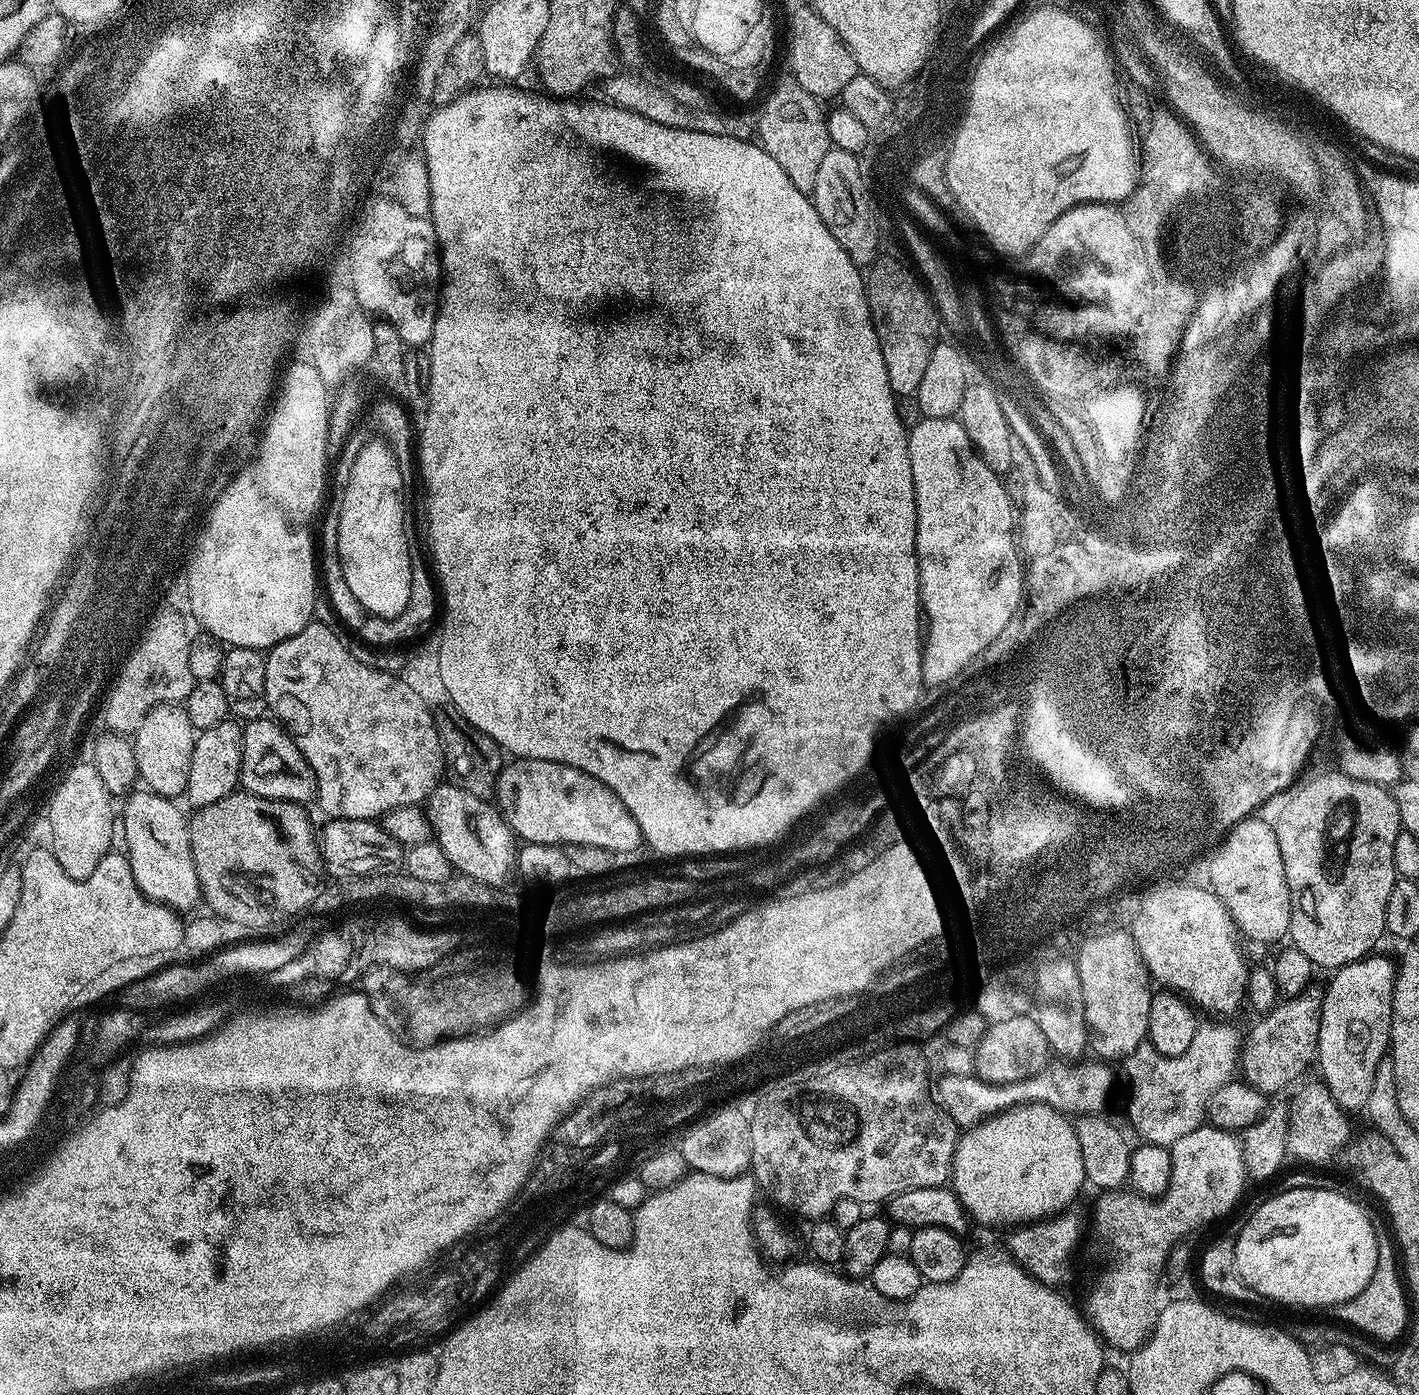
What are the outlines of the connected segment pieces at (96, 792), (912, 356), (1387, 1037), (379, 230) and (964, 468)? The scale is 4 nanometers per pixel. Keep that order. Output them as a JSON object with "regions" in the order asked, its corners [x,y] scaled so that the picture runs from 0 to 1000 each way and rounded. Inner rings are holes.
{"regions":[[[[63,546],[53,548],[35,581],[37,595],[35,609],[39,614],[41,621],[44,621],[44,624],[49,627],[49,629],[63,630],[66,624],[69,624],[69,618],[72,618],[72,615],[80,607],[79,576],[80,572],[75,566],[75,563],[72,563],[72,558],[67,549]]],[[[628,182],[619,185],[615,188],[612,194],[610,200],[612,221],[622,259],[624,259],[628,280],[633,285],[642,285],[649,276],[650,266],[657,253],[655,244],[658,238],[658,225],[652,211],[648,209],[649,206],[643,201],[643,196],[634,184]]],[[[965,684],[948,694],[941,695],[939,703],[933,711],[933,718],[930,725],[930,738],[927,748],[927,756],[932,776],[937,781],[942,794],[948,798],[953,799],[958,794],[965,794],[970,782],[970,768],[973,760],[980,754],[981,745],[981,705],[984,703],[984,692],[975,685]]],[[[267,146],[262,149],[263,156],[259,156],[259,161],[254,164],[254,170],[252,170],[249,175],[249,179],[247,180],[244,189],[245,194],[249,199],[251,209],[254,211],[254,215],[257,216],[257,221],[259,225],[267,228],[270,232],[278,234],[278,237],[280,237],[280,239],[283,242],[285,248],[290,247],[296,247],[293,248],[299,248],[302,246],[306,239],[306,231],[307,230],[307,223],[310,222],[310,210],[311,209],[311,193],[310,191],[310,177],[307,175],[307,166],[304,161],[304,157],[301,154],[294,158],[290,158],[290,156],[286,155],[282,149],[276,148],[276,146]]],[[[655,298],[646,300],[646,305],[642,305],[640,311],[640,325],[641,325],[641,337],[643,338],[643,343],[644,347],[644,360],[646,361],[646,399],[647,400],[647,411],[648,412],[648,432],[652,433],[654,435],[657,442],[657,457],[655,459],[654,470],[652,474],[652,482],[653,482],[653,488],[664,488],[667,487],[668,485],[671,485],[671,482],[674,482],[674,479],[677,479],[682,471],[685,470],[686,467],[691,467],[691,465],[693,464],[693,462],[696,461],[696,459],[699,459],[699,456],[703,457],[705,454],[709,445],[711,444],[711,439],[715,435],[717,424],[718,424],[718,410],[717,410],[717,398],[715,394],[717,392],[717,388],[715,386],[715,365],[712,357],[710,356],[710,351],[708,345],[705,343],[703,338],[698,337],[698,334],[695,334],[695,331],[691,325],[689,324],[688,320],[684,317],[684,314],[681,311],[681,308],[678,306],[676,300],[667,298],[667,300],[655,300]]]]}

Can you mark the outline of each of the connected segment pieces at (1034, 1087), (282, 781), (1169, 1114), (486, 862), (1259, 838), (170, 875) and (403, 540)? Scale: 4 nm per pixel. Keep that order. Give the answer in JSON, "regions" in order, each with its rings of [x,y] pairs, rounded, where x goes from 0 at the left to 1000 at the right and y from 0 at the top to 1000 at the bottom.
{"regions":[[[[739,761],[736,763],[736,766],[734,766],[733,768],[729,769],[729,771],[723,773],[720,773],[719,775],[713,775],[709,776],[708,777],[699,777],[698,775],[693,775],[691,773],[690,771],[686,770],[684,771],[667,771],[663,771],[662,772],[662,775],[659,775],[658,777],[658,785],[662,792],[663,794],[665,795],[665,797],[668,801],[674,805],[674,809],[681,810],[686,809],[687,806],[691,806],[693,803],[696,802],[697,800],[703,800],[704,797],[708,797],[710,794],[716,794],[719,791],[736,791],[737,793],[740,793],[743,796],[746,796],[746,797],[751,799],[775,799],[779,796],[778,794],[781,791],[781,785],[784,783],[784,768],[780,762],[778,761],[772,761],[775,763],[761,763],[764,761],[744,761],[747,763],[743,763],[743,761]]],[[[192,515],[174,517],[171,526],[171,552],[168,564],[191,573],[204,573],[216,577],[223,569],[223,558],[210,535],[203,528],[199,519]]],[[[846,733],[841,747],[836,756],[820,757],[808,747],[803,748],[799,756],[792,758],[791,765],[795,771],[798,784],[795,786],[795,803],[808,820],[825,822],[830,816],[844,810],[851,799],[853,786],[860,778],[869,776],[872,771],[875,751],[875,740],[868,734]]],[[[313,561],[302,571],[300,581],[307,604],[314,609],[314,615],[317,615],[323,627],[347,634],[359,633],[358,627],[362,625],[365,602],[349,576],[326,566],[321,561]]],[[[879,586],[869,592],[854,611],[852,618],[853,639],[867,655],[875,672],[896,677],[908,670],[911,664],[911,641],[903,621],[901,601],[892,587]]],[[[94,566],[89,568],[87,576],[87,608],[87,610],[92,618],[92,624],[94,627],[94,632],[100,638],[100,641],[106,645],[111,645],[113,648],[117,648],[125,654],[135,649],[137,645],[142,644],[140,627],[137,624],[137,615],[134,606],[134,598],[132,597],[133,586],[126,579],[123,573],[113,571],[110,568],[104,566]]],[[[267,314],[267,315],[261,316],[260,318],[258,318],[258,317],[254,318],[254,325],[252,325],[252,330],[249,331],[246,346],[241,350],[241,355],[239,356],[240,360],[240,373],[238,374],[238,397],[240,398],[241,411],[244,414],[244,420],[247,420],[247,426],[249,426],[249,429],[252,429],[252,432],[257,435],[257,439],[260,442],[278,443],[280,440],[283,440],[283,437],[286,437],[286,432],[289,432],[289,417],[290,416],[290,400],[292,396],[291,394],[288,394],[288,381],[285,379],[285,346],[286,346],[286,342],[283,338],[277,322],[270,315]]]]}

